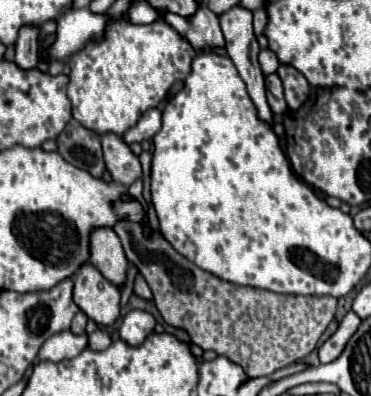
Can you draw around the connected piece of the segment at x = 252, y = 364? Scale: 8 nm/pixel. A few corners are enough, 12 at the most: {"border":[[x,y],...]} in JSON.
{"border":[[113,230],[163,320],[253,378],[309,356],[333,296],[237,286]]}

